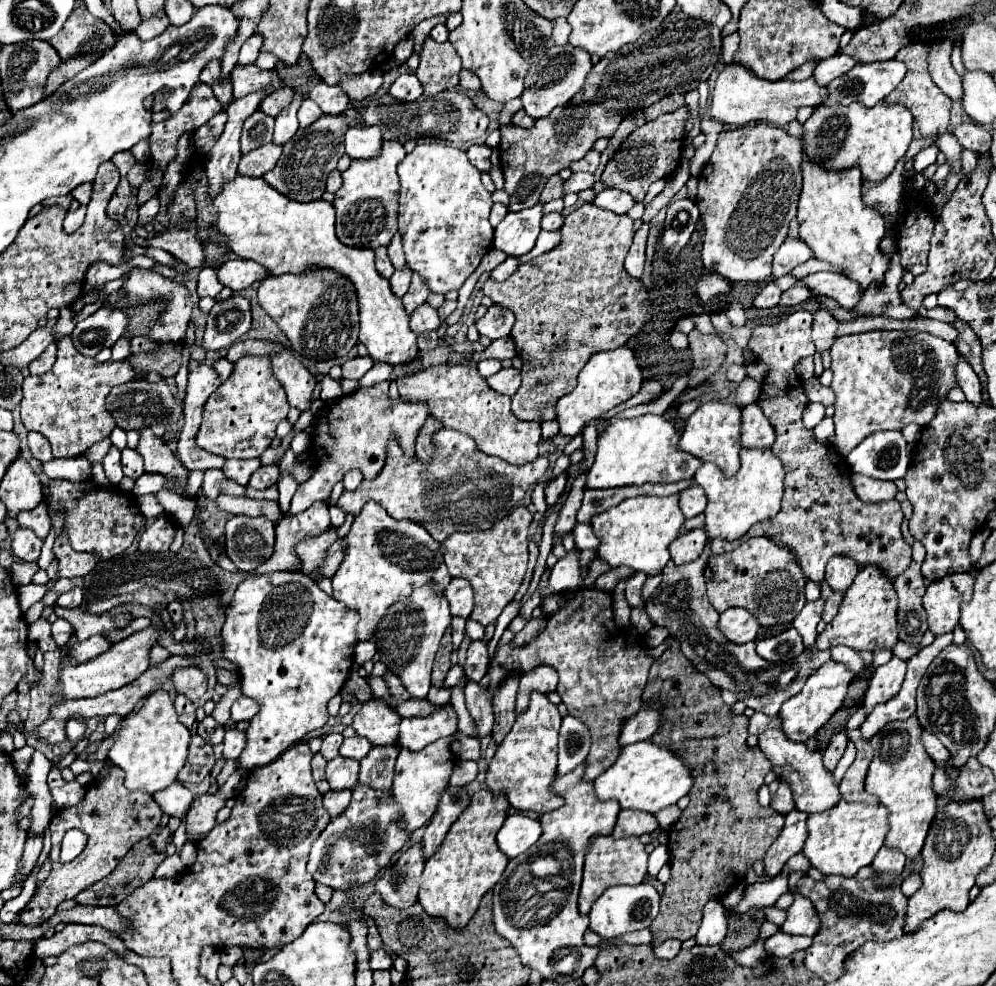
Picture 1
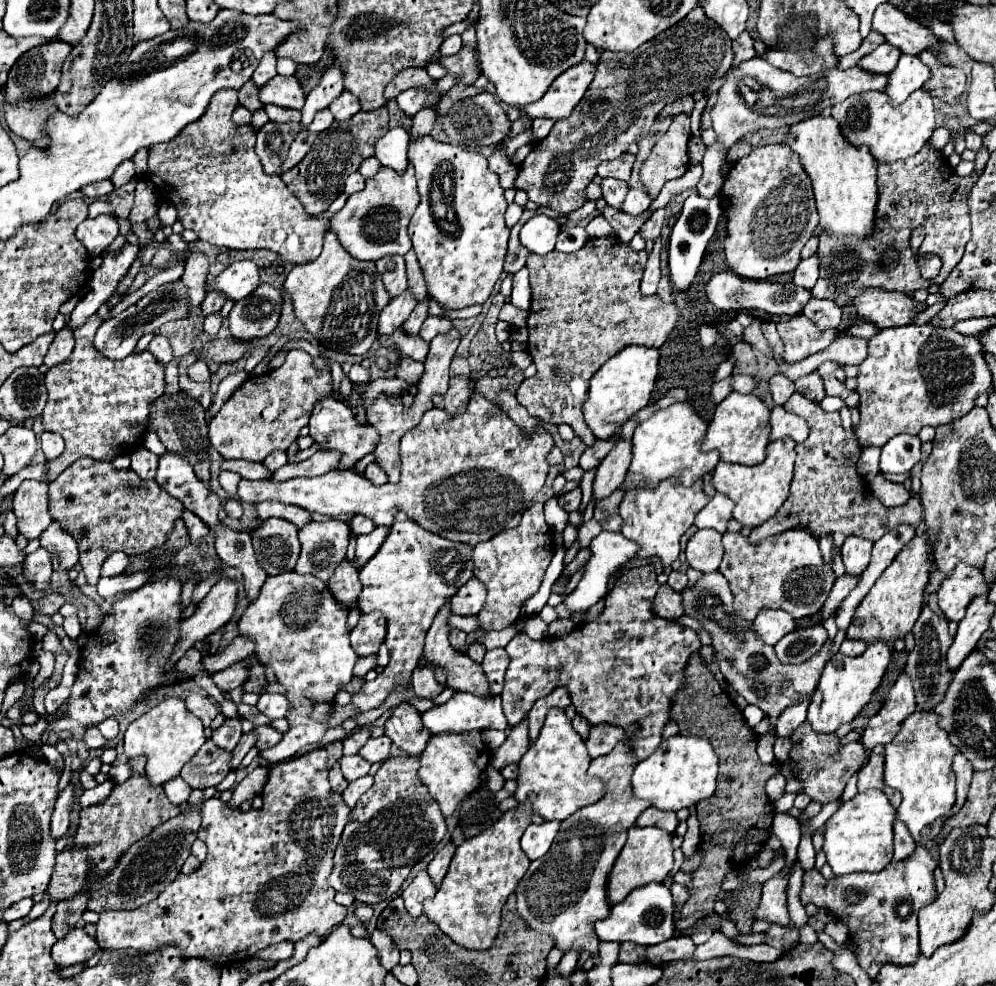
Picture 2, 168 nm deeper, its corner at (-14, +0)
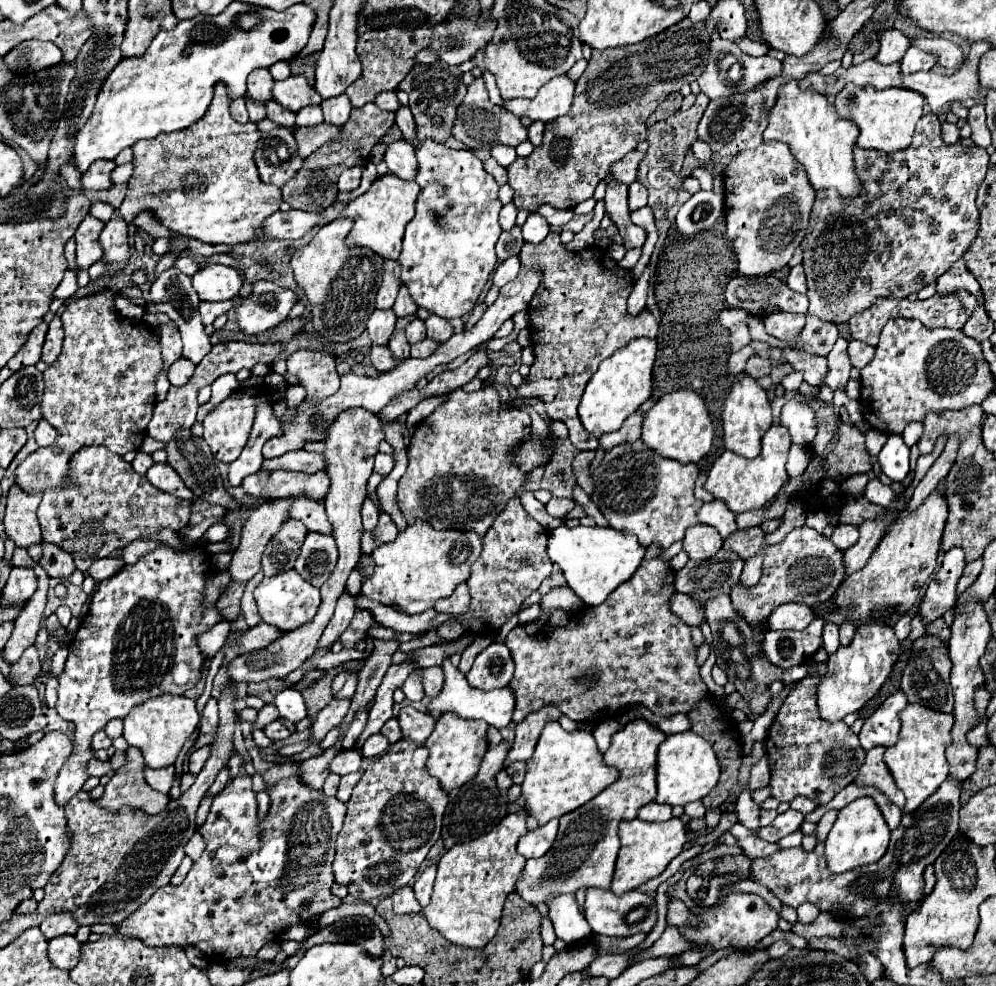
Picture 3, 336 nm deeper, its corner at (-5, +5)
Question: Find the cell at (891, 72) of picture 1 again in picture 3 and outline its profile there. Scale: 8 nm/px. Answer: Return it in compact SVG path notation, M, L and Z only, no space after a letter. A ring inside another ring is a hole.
M909 47L899 63L901 63L901 75L907 77L907 75L913 75L919 71L929 71L937 63L937 57L931 53L925 53L921 49Z

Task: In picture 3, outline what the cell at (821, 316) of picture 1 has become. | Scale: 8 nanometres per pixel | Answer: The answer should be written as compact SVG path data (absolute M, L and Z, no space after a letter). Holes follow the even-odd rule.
M851 339L849 347L847 347L847 353L849 353L851 365L857 367L857 369L861 369L861 367L865 367L871 361L875 349L871 345L865 345L865 343L857 341L857 339Z

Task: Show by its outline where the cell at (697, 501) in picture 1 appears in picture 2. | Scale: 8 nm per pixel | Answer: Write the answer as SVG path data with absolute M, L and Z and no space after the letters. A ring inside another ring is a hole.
M716 494L696 516L694 524L696 528L714 528L724 534L728 528L728 520L732 518L732 508L734 502L730 498L726 498L724 494Z

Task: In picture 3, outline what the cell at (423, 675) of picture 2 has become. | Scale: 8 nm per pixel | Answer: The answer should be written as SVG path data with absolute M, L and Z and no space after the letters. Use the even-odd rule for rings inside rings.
M427 667L419 669L423 677L423 689L429 697L435 697L443 687L443 669L441 667Z

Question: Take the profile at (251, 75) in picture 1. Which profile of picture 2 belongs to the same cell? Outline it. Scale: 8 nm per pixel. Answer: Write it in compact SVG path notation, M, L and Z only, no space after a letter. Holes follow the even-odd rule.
M276 76L272 78L272 82L268 82L268 86L260 88L260 102L264 104L276 104L282 108L302 110L304 100L306 100L304 90L302 86L298 86L298 80L294 76L290 78Z

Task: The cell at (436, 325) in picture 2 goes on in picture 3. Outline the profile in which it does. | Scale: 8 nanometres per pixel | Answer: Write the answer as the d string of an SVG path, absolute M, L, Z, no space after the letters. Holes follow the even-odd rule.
M413 319L413 321L407 325L405 333L407 333L407 341L409 341L409 343L423 341L423 339L425 339L425 321Z

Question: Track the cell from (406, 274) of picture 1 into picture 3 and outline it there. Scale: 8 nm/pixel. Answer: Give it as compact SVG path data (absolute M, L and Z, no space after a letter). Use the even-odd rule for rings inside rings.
M375 309L367 321L367 333L375 345L387 345L393 329L395 329L395 313L393 309Z

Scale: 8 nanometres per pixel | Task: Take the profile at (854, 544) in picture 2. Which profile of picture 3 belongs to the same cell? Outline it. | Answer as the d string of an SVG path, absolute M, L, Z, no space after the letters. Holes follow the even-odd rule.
M837 525L831 535L831 541L839 551L847 551L851 545L855 545L857 539L859 539L859 529L855 525Z

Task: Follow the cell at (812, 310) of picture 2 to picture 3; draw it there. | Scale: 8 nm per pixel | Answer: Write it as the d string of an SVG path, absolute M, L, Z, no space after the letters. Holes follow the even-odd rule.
M807 313L807 323L803 327L803 333L801 333L801 339L797 345L805 347L807 353L827 355L837 339L839 339L839 333L837 333L835 323L819 321L817 317L811 317Z

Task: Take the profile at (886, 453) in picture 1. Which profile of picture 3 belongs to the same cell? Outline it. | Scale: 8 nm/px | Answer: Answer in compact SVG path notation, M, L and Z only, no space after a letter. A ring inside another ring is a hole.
M889 435L877 459L881 471L893 481L903 481L909 473L909 447L905 445L901 435Z

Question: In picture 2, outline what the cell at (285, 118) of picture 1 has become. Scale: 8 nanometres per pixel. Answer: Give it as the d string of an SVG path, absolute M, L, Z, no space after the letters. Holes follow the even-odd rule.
M334 60L334 64L324 72L320 84L308 94L306 104L302 108L302 126L308 128L314 114L318 110L324 110L344 92L344 70L340 68L340 62Z

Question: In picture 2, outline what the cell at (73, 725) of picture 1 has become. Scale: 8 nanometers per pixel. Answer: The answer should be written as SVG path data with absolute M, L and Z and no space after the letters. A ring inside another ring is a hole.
M108 718L108 720L104 720L98 728L102 730L102 734L104 734L104 738L106 738L106 740L116 738L116 736L118 736L118 730L120 730L120 726L118 726L118 720L116 720L116 718Z

